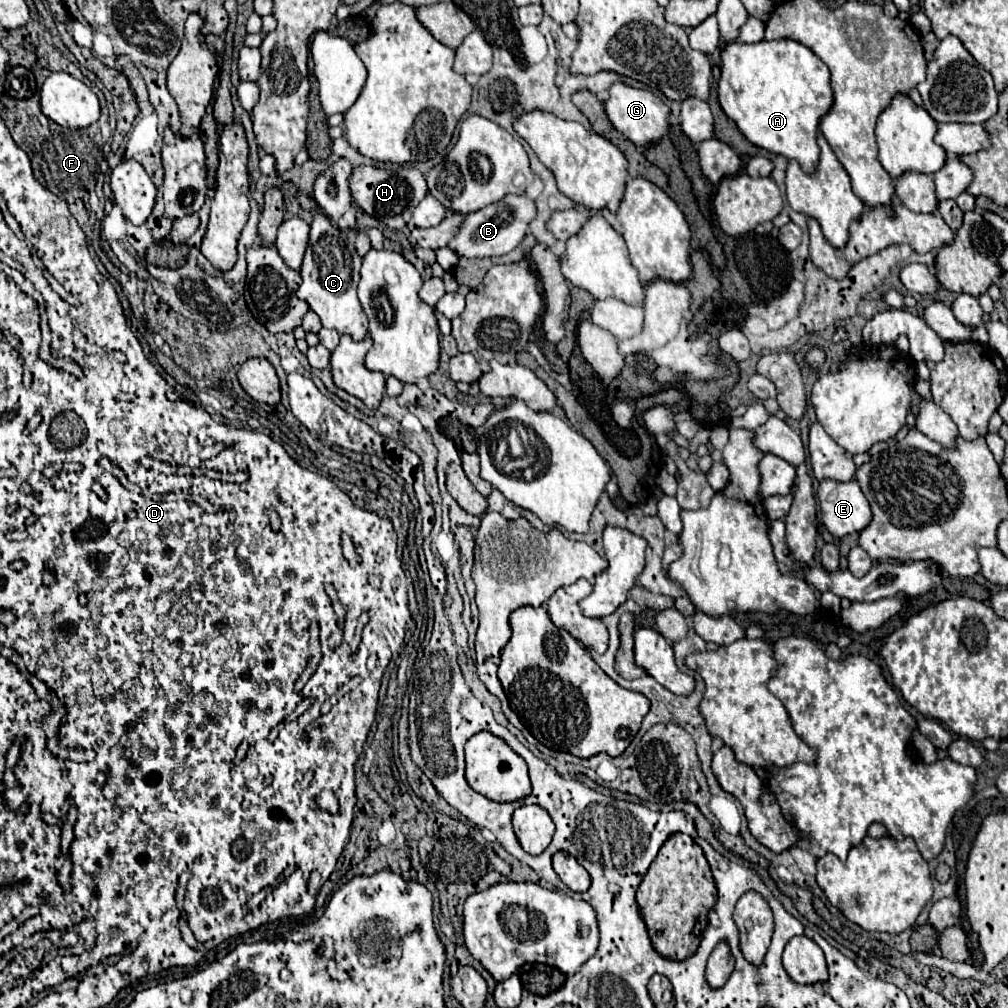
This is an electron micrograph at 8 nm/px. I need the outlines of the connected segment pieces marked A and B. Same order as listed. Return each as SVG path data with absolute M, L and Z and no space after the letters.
M793 39L723 43L717 93L721 109L753 145L799 161L803 171L815 169L819 119L829 111L833 93L827 65L809 47Z
M507 195L499 203L493 203L481 211L469 213L463 219L459 231L455 233L455 239L447 243L447 249L451 249L457 257L467 257L467 259L505 255L521 243L527 231L527 225L533 217L535 217L535 205L531 199L527 199L525 195Z

